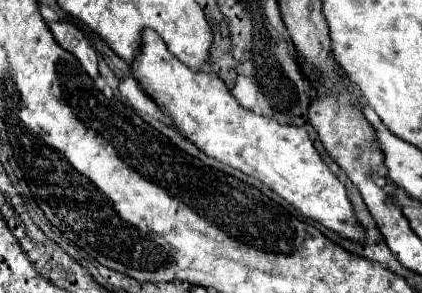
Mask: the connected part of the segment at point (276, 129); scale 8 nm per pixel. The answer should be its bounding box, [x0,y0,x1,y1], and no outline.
[129,28,365,238]

